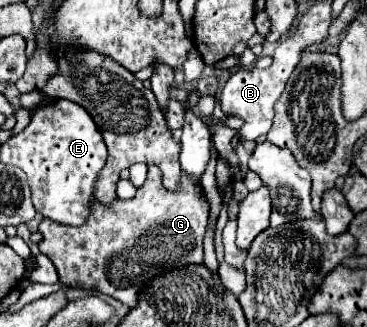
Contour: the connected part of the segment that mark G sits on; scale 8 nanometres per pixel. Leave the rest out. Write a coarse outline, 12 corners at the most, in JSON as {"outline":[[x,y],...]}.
{"outline":[[158,166],[84,226],[40,222],[60,282],[134,308],[204,262],[208,204]]}

